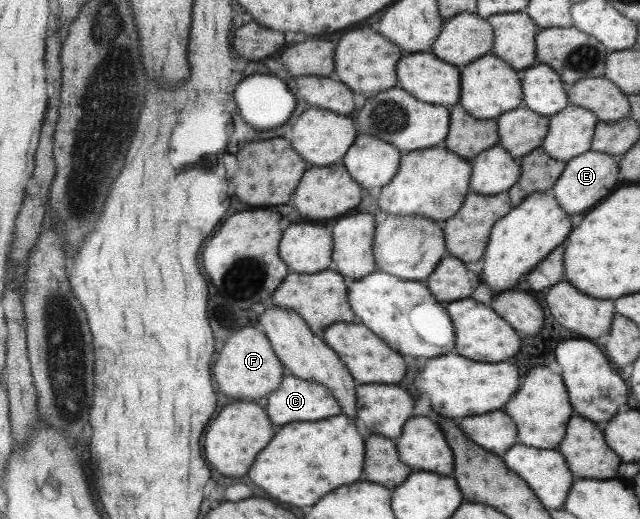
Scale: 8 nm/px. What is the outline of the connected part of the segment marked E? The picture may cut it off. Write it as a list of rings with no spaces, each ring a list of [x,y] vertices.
[[[588,149],[565,162],[563,171],[556,179],[554,186],[551,186],[545,193],[556,200],[564,213],[580,214],[580,212],[590,210],[594,204],[598,204],[614,188],[614,184],[620,184],[619,176],[616,157]]]

